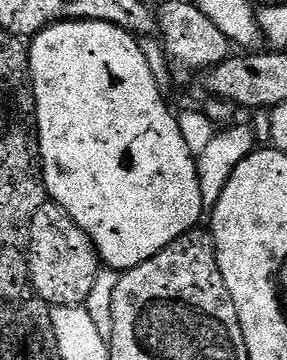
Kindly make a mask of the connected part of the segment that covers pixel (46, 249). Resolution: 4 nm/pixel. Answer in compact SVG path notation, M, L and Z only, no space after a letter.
M46 201L34 213L28 242L28 272L32 287L52 307L78 307L87 304L102 270L96 246L87 233L57 203Z

